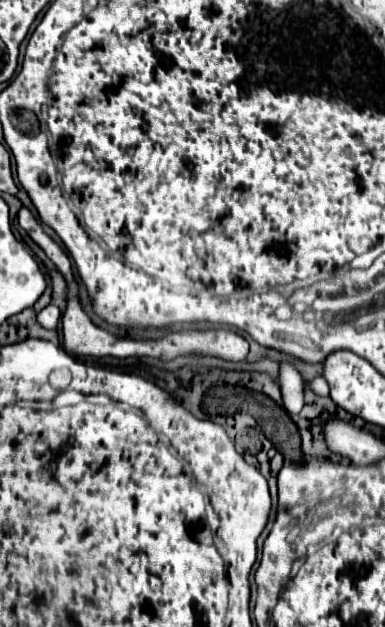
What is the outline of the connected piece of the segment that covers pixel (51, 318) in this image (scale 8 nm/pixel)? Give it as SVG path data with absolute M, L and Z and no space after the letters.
M55 304L45 306L45 308L43 308L43 310L37 314L37 322L39 322L43 328L47 328L47 330L57 328L59 318L61 318L61 310L59 310Z

